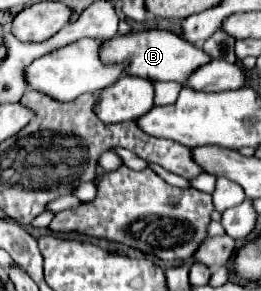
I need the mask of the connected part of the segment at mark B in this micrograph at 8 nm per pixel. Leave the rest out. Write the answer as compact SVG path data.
M143 30L143 32L131 32L127 36L119 36L115 40L107 40L101 48L103 62L123 62L129 60L127 74L149 78L153 82L157 80L173 80L179 84L185 84L189 74L193 74L199 66L209 64L209 54L203 52L203 48L197 48L189 42L185 42L181 36L171 34L167 30Z

